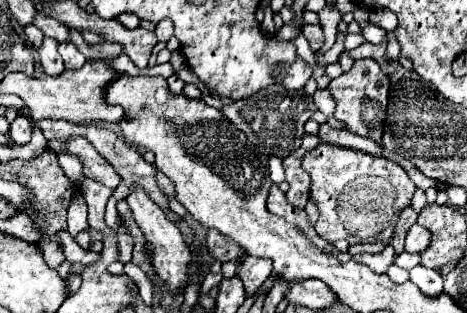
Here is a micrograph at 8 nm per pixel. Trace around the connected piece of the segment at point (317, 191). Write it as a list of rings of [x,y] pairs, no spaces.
[[[319,145],[303,159],[303,169],[311,175],[311,199],[319,205],[319,221],[315,231],[329,243],[339,239],[355,243],[377,243],[389,241],[393,235],[395,219],[381,225],[379,213],[371,211],[371,201],[411,201],[415,183],[409,179],[405,169],[385,157],[373,157],[361,151],[345,149],[339,145]]]

